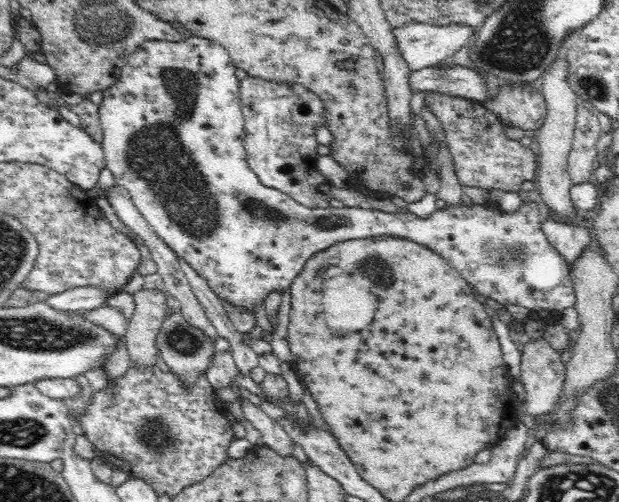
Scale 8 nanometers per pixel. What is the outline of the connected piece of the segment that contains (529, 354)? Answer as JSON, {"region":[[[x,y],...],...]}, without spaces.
{"region":[[[545,338],[536,339],[526,345],[523,350],[521,380],[525,383],[528,392],[528,399],[520,408],[523,413],[520,416],[530,416],[537,418],[543,414],[550,414],[557,407],[557,402],[561,398],[561,392],[567,382],[567,369],[563,365],[563,358]]]}

